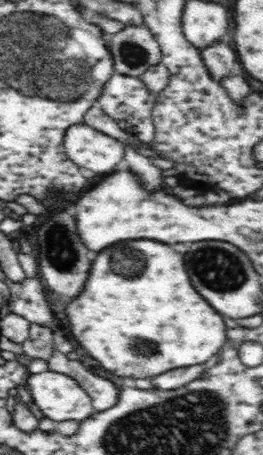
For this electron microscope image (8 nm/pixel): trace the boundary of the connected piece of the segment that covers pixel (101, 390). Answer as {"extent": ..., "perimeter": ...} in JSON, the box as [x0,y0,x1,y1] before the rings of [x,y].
{"extent":[47,349,120,412],"perimeter":[[[54,349],[54,353],[47,361],[47,366],[50,371],[62,373],[75,379],[80,387],[83,387],[84,391],[87,391],[87,394],[91,396],[96,412],[111,408],[119,398],[120,389],[112,381],[92,374],[80,360],[70,360],[59,350]]]}

